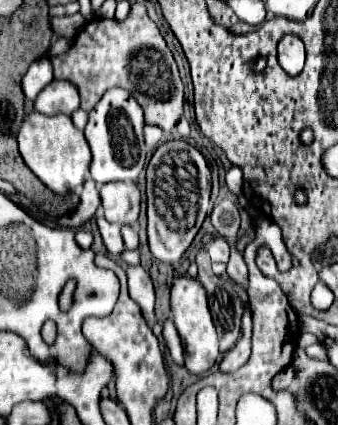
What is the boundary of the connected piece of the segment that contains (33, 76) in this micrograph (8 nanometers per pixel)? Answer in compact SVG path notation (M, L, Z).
M47 57L37 59L23 77L23 91L25 91L27 101L33 101L37 97L37 93L51 81L53 81L51 61Z

